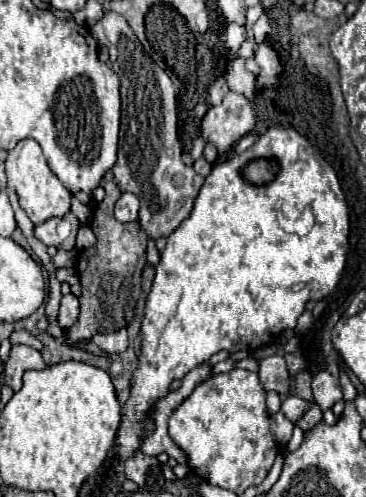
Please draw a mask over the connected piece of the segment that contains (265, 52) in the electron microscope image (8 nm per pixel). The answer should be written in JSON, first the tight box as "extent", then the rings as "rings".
{"extent":[256,44,282,88],"rings":[[[260,44],[258,52],[256,52],[256,62],[260,66],[260,74],[256,78],[256,86],[258,88],[268,88],[268,86],[274,86],[282,74],[282,66],[280,66],[280,60],[278,56],[274,54],[274,50],[270,48],[270,44]]]}

